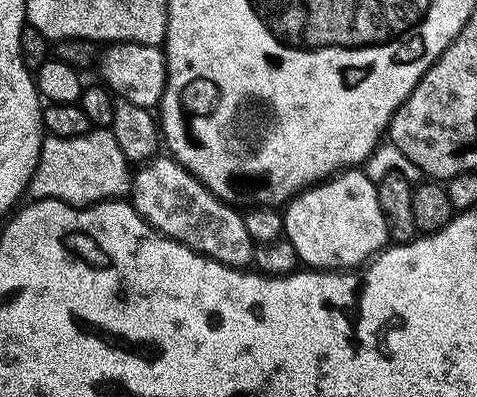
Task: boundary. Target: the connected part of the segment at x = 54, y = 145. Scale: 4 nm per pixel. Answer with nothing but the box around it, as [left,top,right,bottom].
[29,131,133,208]

